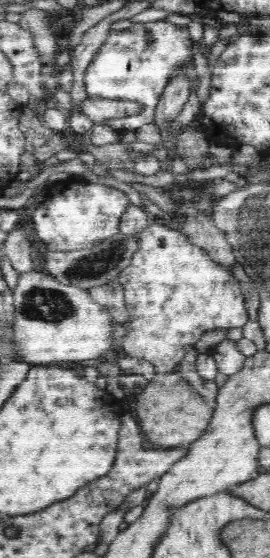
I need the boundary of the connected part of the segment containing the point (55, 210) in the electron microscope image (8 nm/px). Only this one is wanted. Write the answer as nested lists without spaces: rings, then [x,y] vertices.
[[[83,181],[69,185],[60,195],[47,196],[31,219],[43,250],[76,250],[93,247],[117,235],[130,203],[128,195],[120,189]]]

